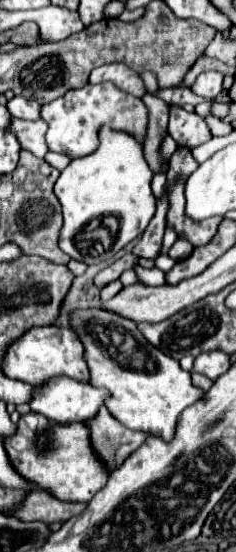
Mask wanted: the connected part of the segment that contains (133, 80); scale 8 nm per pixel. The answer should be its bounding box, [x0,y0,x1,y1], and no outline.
[89,63,147,97]

